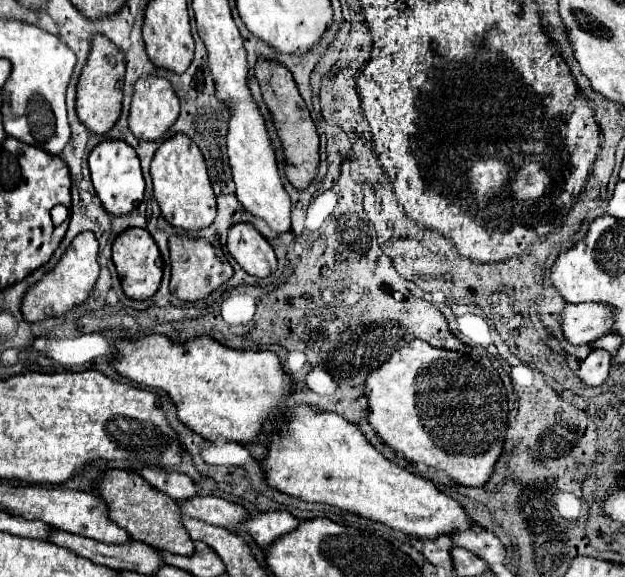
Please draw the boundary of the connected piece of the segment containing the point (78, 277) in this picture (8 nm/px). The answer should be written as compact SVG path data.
M83 232L79 234L71 246L67 248L67 252L63 254L63 258L59 260L59 264L41 280L37 282L23 298L23 306L21 306L21 312L23 312L23 318L31 324L35 322L43 322L47 318L53 318L53 316L63 316L65 312L71 312L73 308L81 306L97 278L99 278L99 262L97 262L97 256L99 256L99 244L97 244L97 238L93 232Z

